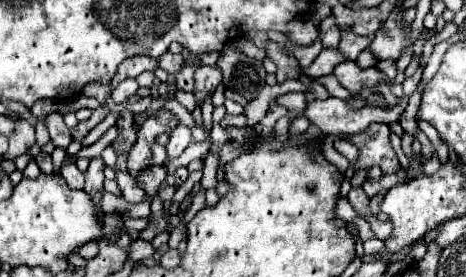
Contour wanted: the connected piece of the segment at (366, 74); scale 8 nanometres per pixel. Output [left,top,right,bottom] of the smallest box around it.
[336,61,394,93]

